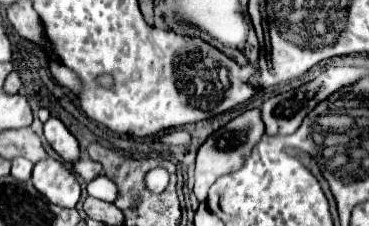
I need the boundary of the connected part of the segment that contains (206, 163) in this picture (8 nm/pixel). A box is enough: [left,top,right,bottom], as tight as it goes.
[194,109,264,201]

